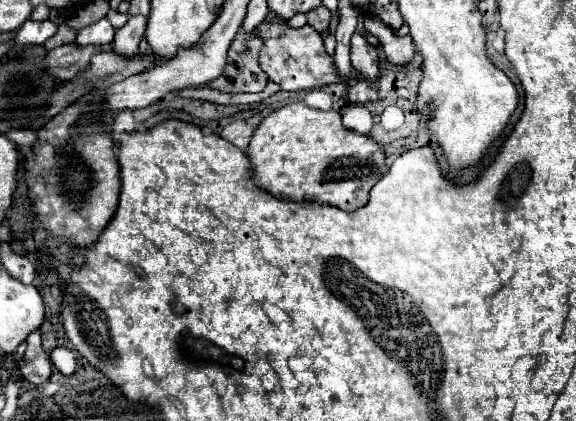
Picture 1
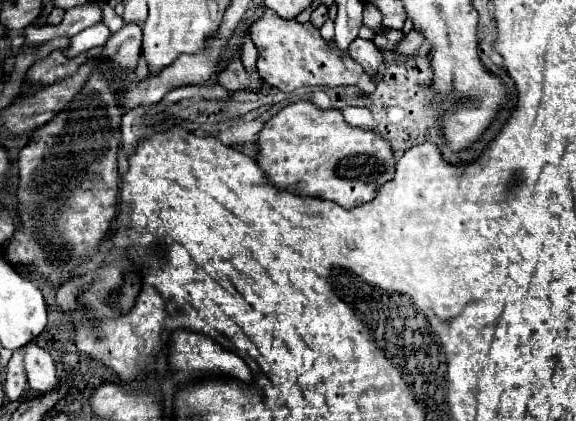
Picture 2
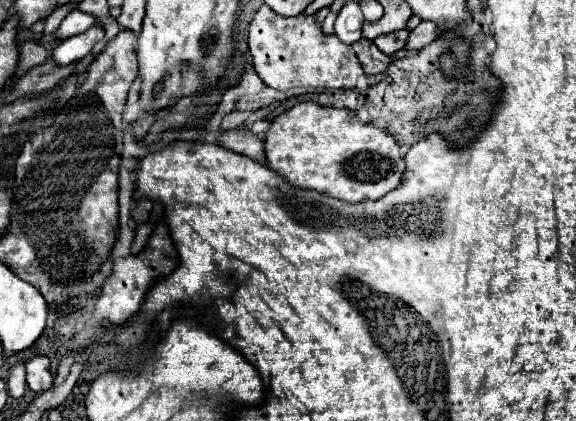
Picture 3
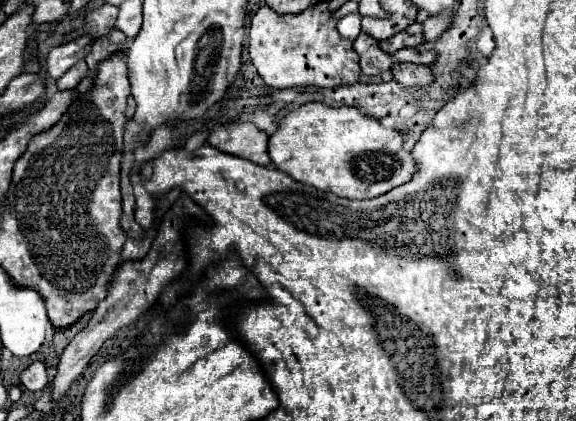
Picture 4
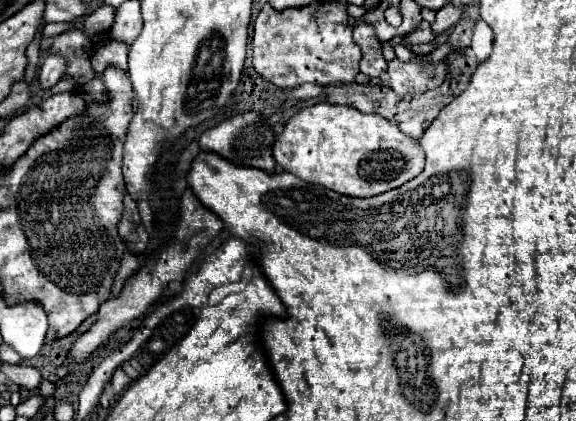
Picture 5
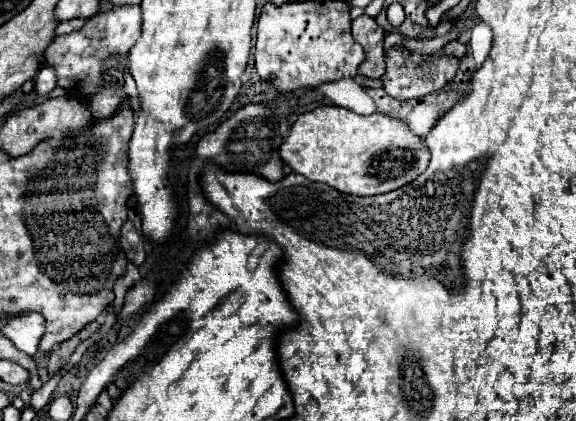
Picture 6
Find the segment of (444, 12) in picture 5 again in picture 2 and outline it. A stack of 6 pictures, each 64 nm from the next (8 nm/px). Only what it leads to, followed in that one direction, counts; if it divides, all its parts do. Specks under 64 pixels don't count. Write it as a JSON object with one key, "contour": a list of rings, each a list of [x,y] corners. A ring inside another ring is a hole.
{"contour":[[[410,32],[410,34],[406,34],[406,38],[402,38],[398,44],[396,44],[396,52],[398,54],[404,54],[404,56],[414,56],[420,48],[422,48],[422,44],[424,44],[424,38],[422,38],[422,34],[418,34],[418,32]]]}

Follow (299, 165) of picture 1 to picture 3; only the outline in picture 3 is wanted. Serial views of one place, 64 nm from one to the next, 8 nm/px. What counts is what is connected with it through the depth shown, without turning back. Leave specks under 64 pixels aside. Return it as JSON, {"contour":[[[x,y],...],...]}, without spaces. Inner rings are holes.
{"contour":[[[298,102],[270,124],[264,140],[266,164],[290,186],[318,190],[348,204],[376,200],[388,194],[400,180],[404,156],[394,136],[350,116],[350,110]]]}

